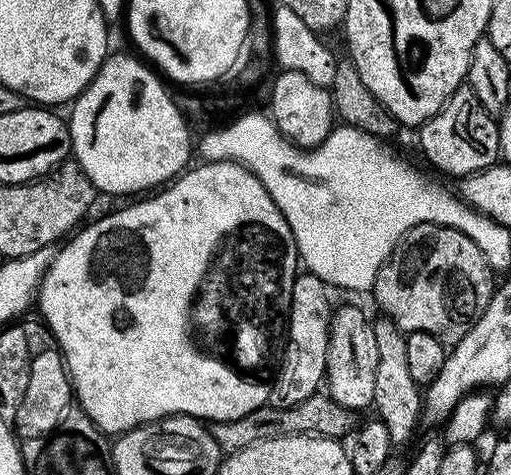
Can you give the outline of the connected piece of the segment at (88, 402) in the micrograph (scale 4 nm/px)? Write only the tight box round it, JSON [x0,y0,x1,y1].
[39,161,299,435]

